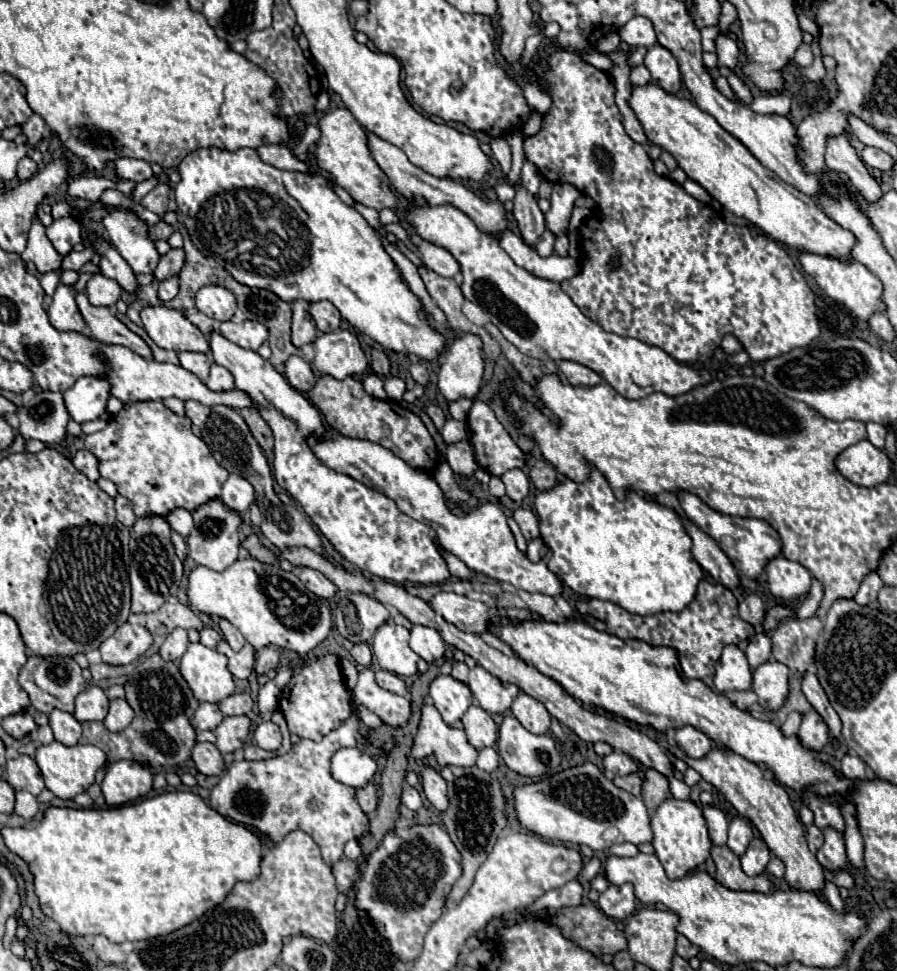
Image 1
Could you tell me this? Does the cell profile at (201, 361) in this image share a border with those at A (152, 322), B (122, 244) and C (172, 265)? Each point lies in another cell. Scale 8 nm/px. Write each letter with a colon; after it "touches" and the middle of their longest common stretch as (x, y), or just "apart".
A: touches (195, 351)
B: apart
C: apart

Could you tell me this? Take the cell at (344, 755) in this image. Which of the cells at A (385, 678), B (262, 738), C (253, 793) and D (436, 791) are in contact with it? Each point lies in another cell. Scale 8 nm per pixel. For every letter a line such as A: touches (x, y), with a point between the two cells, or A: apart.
A: apart
B: apart
C: touches (330, 766)
D: apart

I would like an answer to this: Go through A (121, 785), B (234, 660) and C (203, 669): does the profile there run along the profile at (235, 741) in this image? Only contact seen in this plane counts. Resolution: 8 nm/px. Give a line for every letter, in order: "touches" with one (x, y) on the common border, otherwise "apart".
A: apart
B: apart
C: apart

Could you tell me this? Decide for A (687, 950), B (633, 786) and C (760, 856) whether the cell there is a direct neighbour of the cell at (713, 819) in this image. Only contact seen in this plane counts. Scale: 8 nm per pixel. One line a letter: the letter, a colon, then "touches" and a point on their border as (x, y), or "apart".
A: apart
B: apart
C: apart

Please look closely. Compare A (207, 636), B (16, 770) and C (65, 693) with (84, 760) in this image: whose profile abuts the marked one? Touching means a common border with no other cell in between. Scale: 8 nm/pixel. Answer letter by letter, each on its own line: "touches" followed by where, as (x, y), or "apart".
A: apart
B: touches (39, 770)
C: apart

